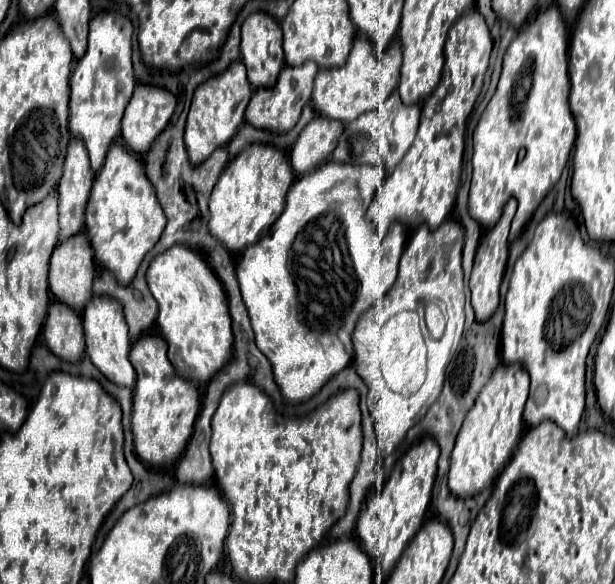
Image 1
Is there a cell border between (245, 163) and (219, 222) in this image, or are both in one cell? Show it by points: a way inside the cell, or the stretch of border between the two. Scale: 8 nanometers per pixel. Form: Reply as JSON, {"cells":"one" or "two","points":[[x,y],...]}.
{"cells":"one","points":[[236,212]]}

